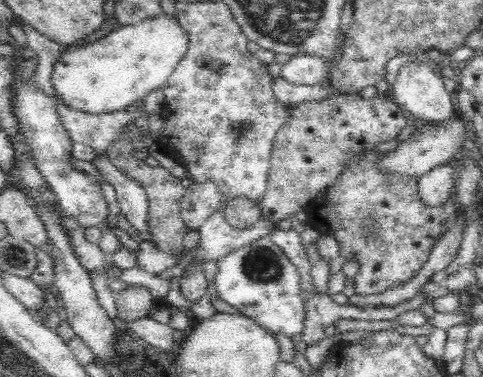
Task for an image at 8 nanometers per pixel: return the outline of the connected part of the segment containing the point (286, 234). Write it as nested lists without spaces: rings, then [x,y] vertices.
[[[273,228],[269,233],[273,243],[282,247],[283,251],[294,265],[297,265],[299,272],[302,274],[302,287],[304,290],[304,299],[306,302],[311,300],[313,296],[313,277],[311,277],[311,263],[308,259],[307,249],[303,242],[303,235],[295,231],[295,229]]]

